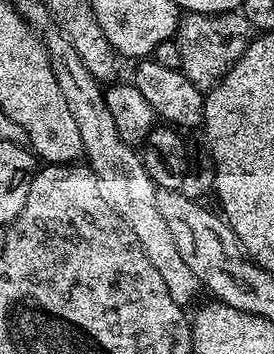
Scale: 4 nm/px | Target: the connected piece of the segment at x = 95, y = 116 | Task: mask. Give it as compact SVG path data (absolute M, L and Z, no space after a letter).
M52 31L51 34L46 34L45 44L51 55L51 66L57 75L57 87L61 87L65 103L69 103L69 111L73 111L77 131L81 131L86 164L90 165L97 175L105 199L109 199L117 215L121 215L121 219L129 223L145 255L149 255L149 263L153 263L161 279L165 279L165 287L169 287L169 293L173 295L175 302L184 307L190 306L190 301L201 293L201 282L189 269L189 263L181 259L177 243L173 243L173 234L157 207L157 187L145 171L142 156L121 139L117 123L113 123L113 115L109 115L109 107L103 98L104 90L100 82L96 81L93 75L89 75L89 71L85 71L85 63L81 63L77 51L73 51L67 38Z

